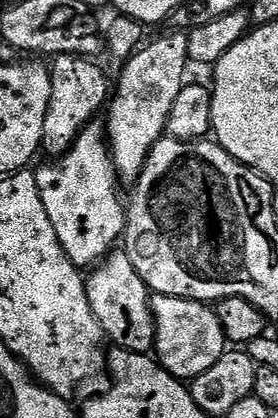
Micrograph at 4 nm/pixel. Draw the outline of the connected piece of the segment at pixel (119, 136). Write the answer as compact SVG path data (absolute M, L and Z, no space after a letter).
M175 35L179 36L163 36L152 44L144 43L126 61L122 67L124 70L119 78L119 85L116 88L114 85L113 95L105 112L105 131L111 149L111 160L120 181L127 186L134 185L138 180L153 146L164 139L169 110L173 110L173 102L177 102L177 94L181 94L188 79L187 36Z

